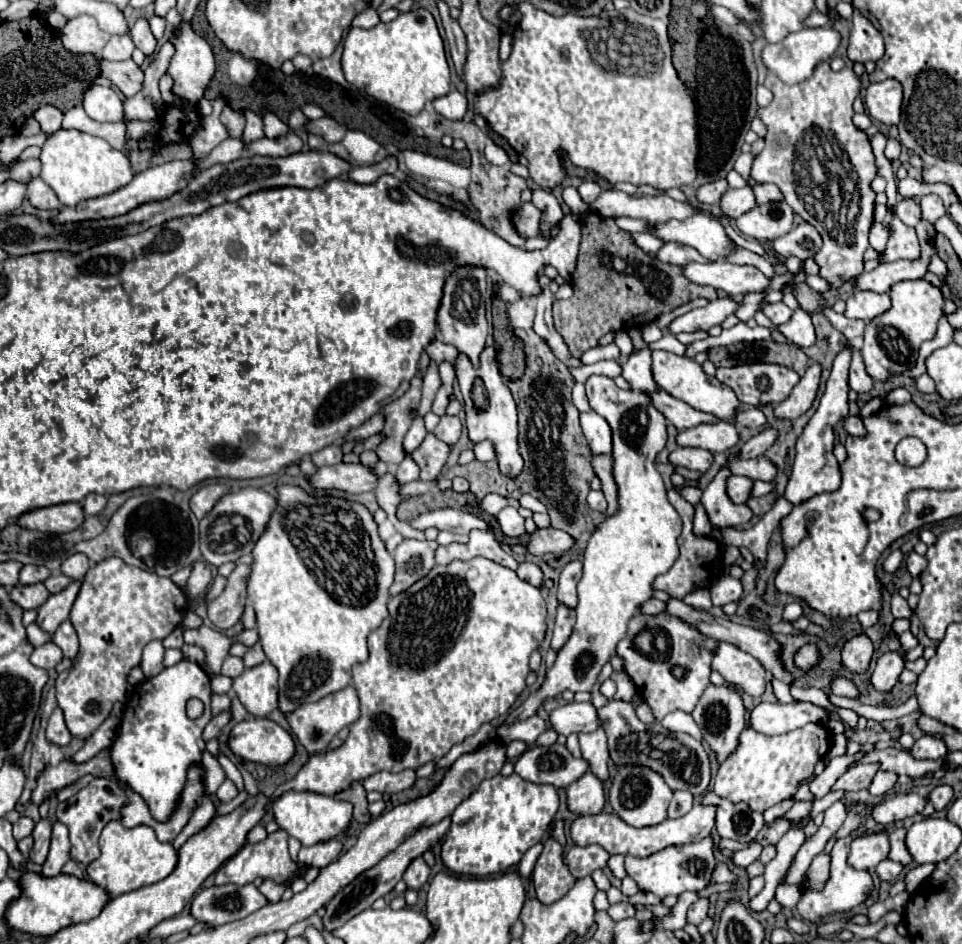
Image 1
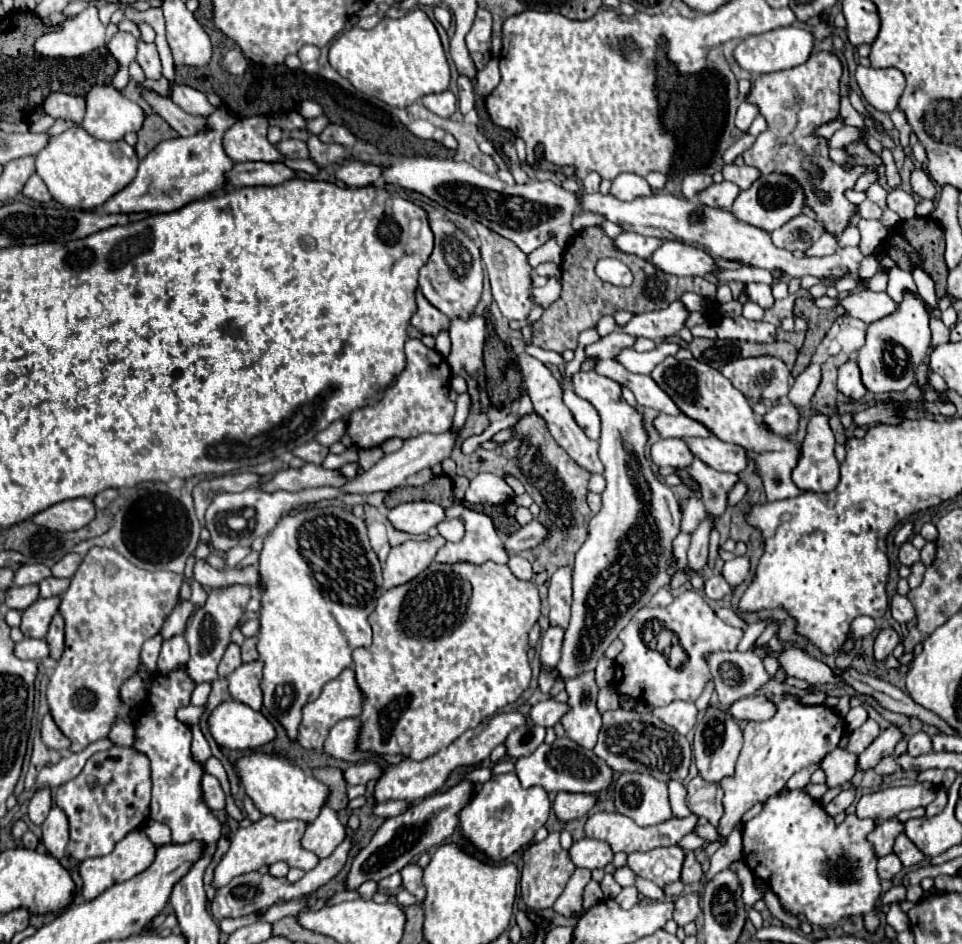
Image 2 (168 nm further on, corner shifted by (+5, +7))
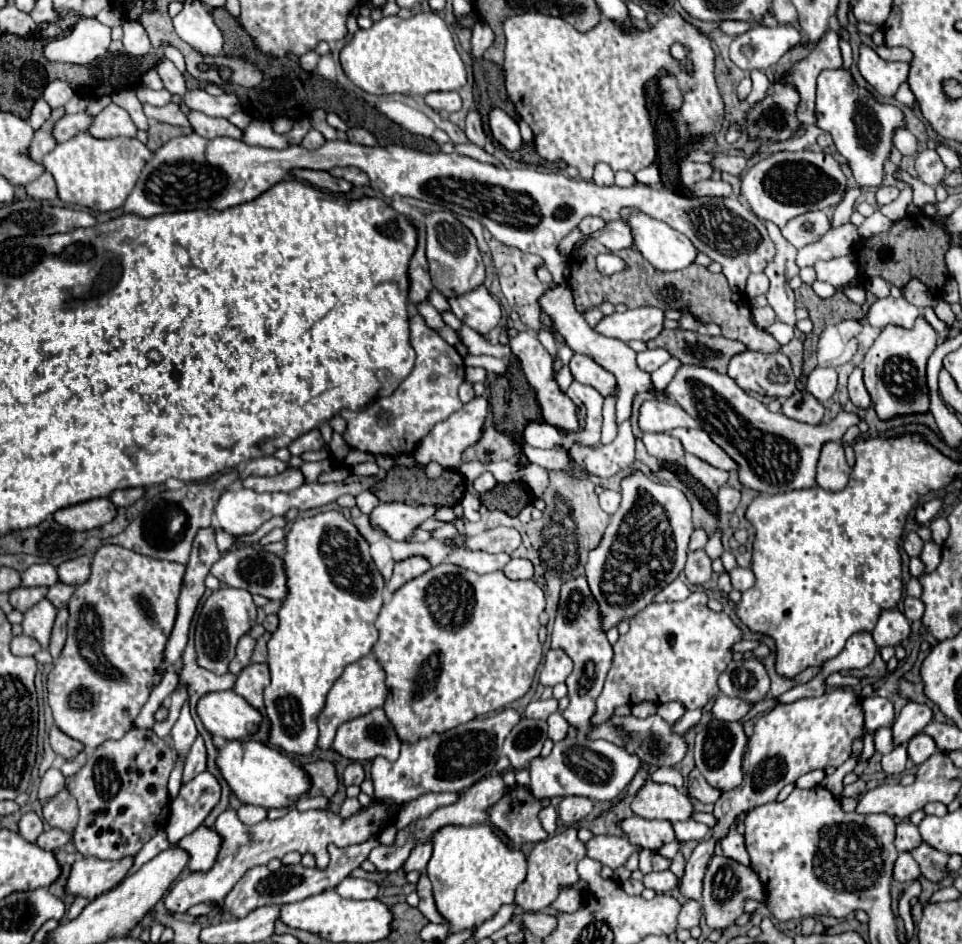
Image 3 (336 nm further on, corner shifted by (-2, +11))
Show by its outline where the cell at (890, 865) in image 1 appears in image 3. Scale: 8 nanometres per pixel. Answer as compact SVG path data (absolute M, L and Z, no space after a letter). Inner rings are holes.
M899 853L895 861L895 879L901 883L909 883L921 877L917 861L911 857L911 853Z

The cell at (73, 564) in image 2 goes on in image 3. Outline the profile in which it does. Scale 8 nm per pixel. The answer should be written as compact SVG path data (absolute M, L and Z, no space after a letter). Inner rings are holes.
M77 557L59 565L59 581L67 585L81 585L89 579L91 557Z

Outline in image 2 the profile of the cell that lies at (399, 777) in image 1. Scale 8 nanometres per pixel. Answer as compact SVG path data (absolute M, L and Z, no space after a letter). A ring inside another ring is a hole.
M366 761L366 763L352 763L346 771L344 777L348 785L358 785L358 783L368 783L372 779L380 779L384 775L384 769L378 761Z

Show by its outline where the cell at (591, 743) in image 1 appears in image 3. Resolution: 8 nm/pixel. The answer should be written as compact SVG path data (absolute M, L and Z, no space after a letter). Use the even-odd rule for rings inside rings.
M585 577L571 579L561 589L561 601L559 601L559 609L557 609L557 617L555 617L553 633L551 633L551 649L563 649L565 655L573 661L573 671L567 677L569 707L563 711L563 717L571 725L575 725L579 729L579 733L587 735L593 729L589 719L591 719L591 713L595 711L595 699L599 697L599 693L603 689L603 681L611 667L613 647L609 645L609 641L601 629L599 603L595 601Z

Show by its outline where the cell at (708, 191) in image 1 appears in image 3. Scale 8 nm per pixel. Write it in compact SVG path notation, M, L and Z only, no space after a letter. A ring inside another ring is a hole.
M681 161L679 163L679 177L685 187L691 187L695 181L709 179L713 173L709 163L691 163L691 161Z

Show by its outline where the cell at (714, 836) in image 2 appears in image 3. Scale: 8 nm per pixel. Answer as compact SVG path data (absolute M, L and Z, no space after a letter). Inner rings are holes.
M687 819L687 821L673 823L673 831L675 831L675 839L685 843L685 841L701 841L711 829L707 829L707 825L703 823Z

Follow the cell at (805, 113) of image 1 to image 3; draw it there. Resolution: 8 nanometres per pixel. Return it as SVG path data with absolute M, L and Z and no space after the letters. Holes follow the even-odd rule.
M829 29L821 41L815 45L815 49L801 61L797 61L791 69L785 81L789 85L795 85L795 89L801 95L799 105L799 121L813 125L815 123L815 81L817 75L823 69L837 69L843 65L841 49L839 49L839 35Z

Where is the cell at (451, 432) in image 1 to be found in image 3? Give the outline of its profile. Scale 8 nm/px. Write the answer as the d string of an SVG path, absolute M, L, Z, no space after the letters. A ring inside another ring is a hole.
M421 315L409 319L409 329L411 329L411 345L417 353L415 367L409 373L409 377L395 389L393 395L379 397L361 411L349 409L339 411L339 415L347 421L343 439L351 449L389 457L397 457L401 453L413 455L421 439L433 429L435 423L445 421L451 413L463 407L463 403L457 397L457 389L465 381L465 369L457 349L449 345L439 335L439 331L427 327ZM431 373L437 373L439 379L431 381L429 379Z

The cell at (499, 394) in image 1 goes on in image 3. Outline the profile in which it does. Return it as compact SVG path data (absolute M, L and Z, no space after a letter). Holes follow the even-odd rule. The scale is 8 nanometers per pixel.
M479 285L477 289L447 299L451 311L471 329L477 333L487 335L493 327L497 327L501 319L501 307L493 299L493 295L487 291L485 285Z

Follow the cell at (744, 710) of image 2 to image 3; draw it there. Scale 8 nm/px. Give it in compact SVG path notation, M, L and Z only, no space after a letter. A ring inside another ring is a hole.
M721 693L711 707L711 715L721 721L739 721L751 707L753 705L747 705L747 701L739 701L737 697L727 697Z

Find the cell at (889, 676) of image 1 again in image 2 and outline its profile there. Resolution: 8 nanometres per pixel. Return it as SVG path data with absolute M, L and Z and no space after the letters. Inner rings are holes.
M882 629L876 637L876 643L874 643L874 659L876 661L886 661L886 657L894 651L898 641L900 639L898 639L894 629Z

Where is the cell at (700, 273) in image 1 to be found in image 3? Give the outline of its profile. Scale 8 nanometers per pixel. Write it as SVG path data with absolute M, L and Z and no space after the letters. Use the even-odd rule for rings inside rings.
M621 209L619 211L621 221L625 221L631 227L631 237L633 237L633 249L637 249L655 269L659 271L677 271L677 269L685 269L687 265L693 263L697 249L691 245L691 241L687 241L687 237L683 237L679 231L671 229L667 223L657 221L649 215L645 215L639 209Z

